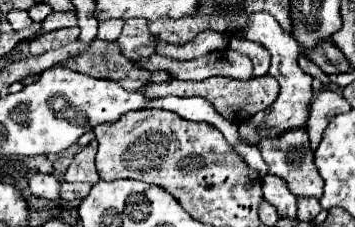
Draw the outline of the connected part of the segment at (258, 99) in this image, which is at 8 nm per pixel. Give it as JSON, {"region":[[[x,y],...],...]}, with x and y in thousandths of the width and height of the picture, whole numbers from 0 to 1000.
{"region":[[[741,330],[741,339],[713,339],[696,357],[673,357],[673,348],[651,348],[651,339],[589,339],[572,357],[465,357],[465,366],[431,366],[403,383],[403,410],[414,410],[414,427],[465,427],[465,419],[504,419],[504,427],[577,427],[617,507],[628,507],[639,533],[679,551],[685,533],[707,524],[718,498],[730,498],[735,480],[752,480],[758,463],[769,463],[769,445],[786,419],[786,366],[763,339],[763,330]]]}

